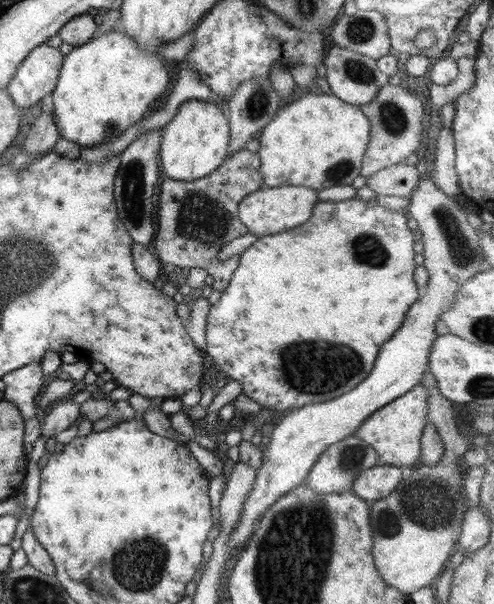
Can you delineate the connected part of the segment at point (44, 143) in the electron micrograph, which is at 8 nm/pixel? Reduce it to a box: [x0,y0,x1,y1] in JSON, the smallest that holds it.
[22,112,60,156]

